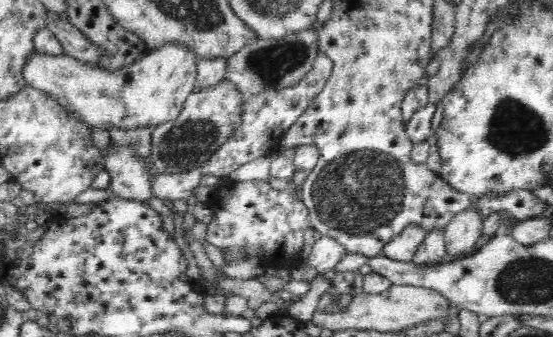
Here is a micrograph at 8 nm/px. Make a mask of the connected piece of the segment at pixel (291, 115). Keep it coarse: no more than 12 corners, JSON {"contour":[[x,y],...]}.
{"contour":[[319,51],[296,86],[246,95],[241,127],[200,168],[230,176],[279,151],[322,90],[333,60]]}

